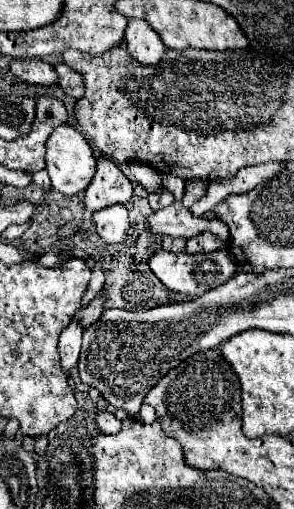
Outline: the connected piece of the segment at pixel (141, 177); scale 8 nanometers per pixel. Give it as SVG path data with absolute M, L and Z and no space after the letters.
M130 164L130 170L132 170L136 182L142 184L148 192L152 192L152 194L162 192L162 178L154 168L150 168L146 164Z

